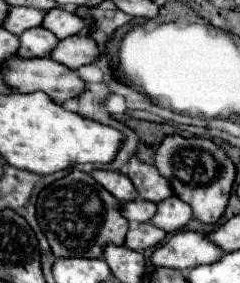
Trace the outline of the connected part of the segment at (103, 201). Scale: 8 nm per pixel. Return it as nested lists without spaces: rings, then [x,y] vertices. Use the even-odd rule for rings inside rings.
[[[72,170],[40,192],[36,216],[56,258],[102,258],[102,252],[108,244],[124,244],[128,220],[120,214],[120,208],[122,204],[90,174]]]

